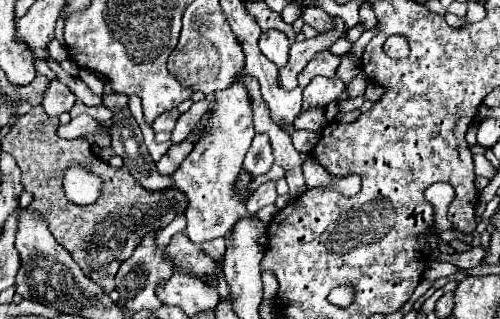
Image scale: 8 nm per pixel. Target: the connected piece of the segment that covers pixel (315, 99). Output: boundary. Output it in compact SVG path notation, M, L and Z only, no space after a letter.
M333 77L333 79L313 79L305 89L303 89L303 109L301 113L309 111L309 109L315 109L315 107L321 107L325 109L331 101L335 101L341 91L345 89L345 85Z

